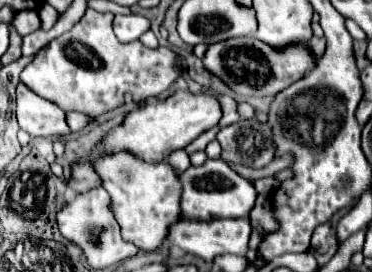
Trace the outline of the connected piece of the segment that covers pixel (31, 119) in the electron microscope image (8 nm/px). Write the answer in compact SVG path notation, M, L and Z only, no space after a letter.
M23 83L17 85L17 121L31 137L71 133L65 123L65 111L61 111L53 101L39 97Z

